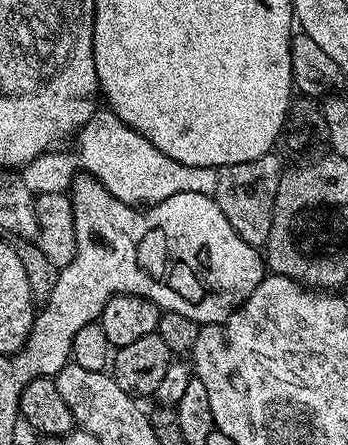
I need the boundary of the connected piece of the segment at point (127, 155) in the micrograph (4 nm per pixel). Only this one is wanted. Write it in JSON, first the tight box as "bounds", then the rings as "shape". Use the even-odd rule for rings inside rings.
{"bounds":[20,108,218,206],"shape":[[[98,108],[95,111],[91,120],[87,120],[87,124],[75,136],[76,142],[77,158],[73,154],[57,154],[58,152],[41,154],[20,171],[23,184],[33,195],[68,191],[79,170],[77,162],[84,173],[98,178],[103,188],[115,196],[115,200],[121,200],[128,206],[153,206],[179,192],[199,192],[210,196],[216,192],[218,171],[214,167],[179,164],[179,160],[163,156],[163,152],[159,152],[151,140],[125,126],[123,120],[119,120],[119,116],[108,108]]]}

